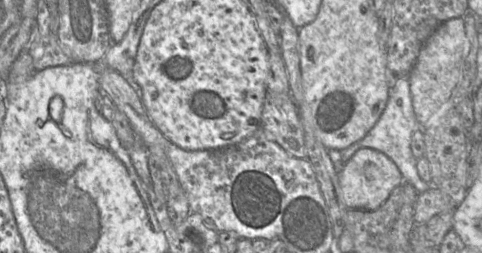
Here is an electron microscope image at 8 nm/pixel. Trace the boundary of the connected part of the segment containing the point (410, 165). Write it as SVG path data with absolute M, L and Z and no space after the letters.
M408 77L403 78L390 89L386 107L370 131L361 140L341 150L342 161L346 163L359 149L375 149L389 157L400 170L404 181L409 182L419 193L422 193L429 189L431 183L426 183L420 178L417 170L417 159L411 149L412 135L419 128L421 127L413 109L410 82Z

